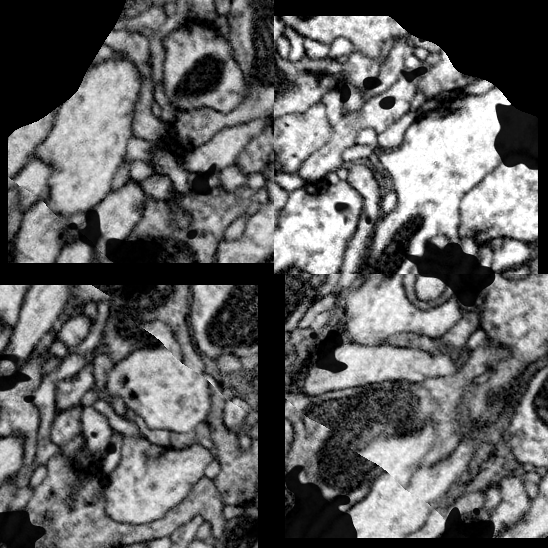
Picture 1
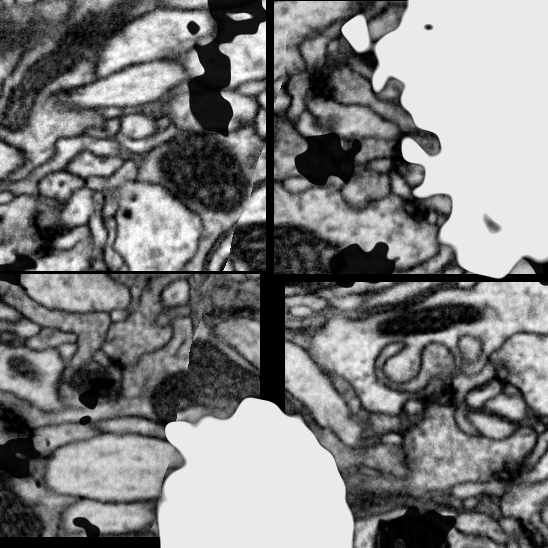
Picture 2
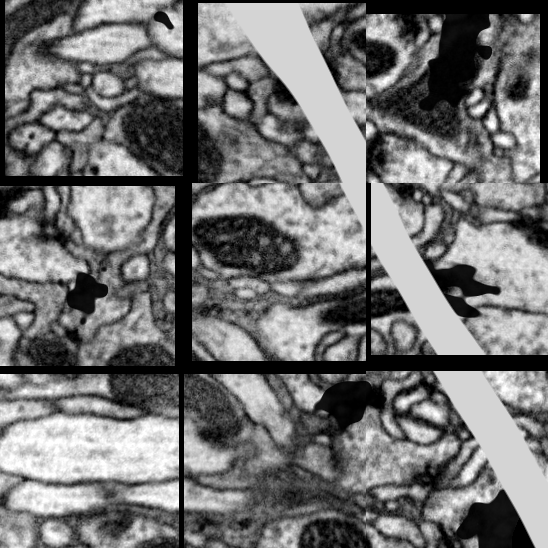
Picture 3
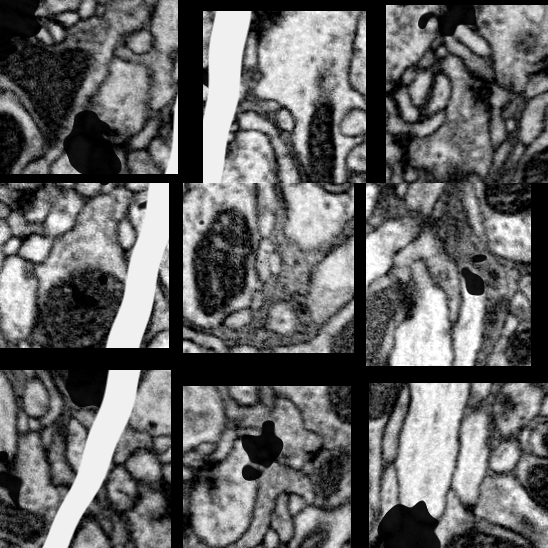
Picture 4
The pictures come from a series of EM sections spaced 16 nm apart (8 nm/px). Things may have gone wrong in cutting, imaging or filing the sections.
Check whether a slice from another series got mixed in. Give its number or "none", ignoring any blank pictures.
none

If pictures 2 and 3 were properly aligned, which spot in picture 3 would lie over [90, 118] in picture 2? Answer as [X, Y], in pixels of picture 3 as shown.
[64, 71]

